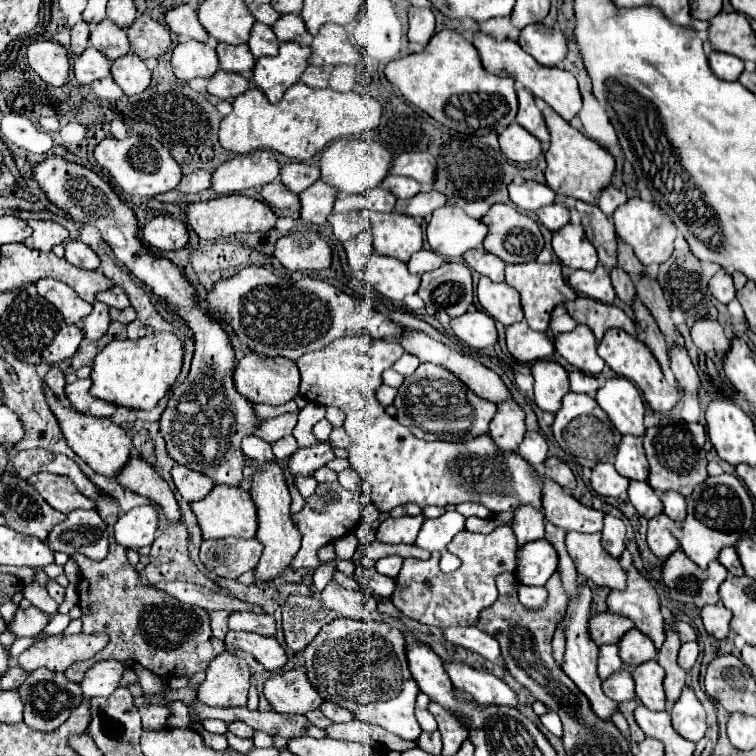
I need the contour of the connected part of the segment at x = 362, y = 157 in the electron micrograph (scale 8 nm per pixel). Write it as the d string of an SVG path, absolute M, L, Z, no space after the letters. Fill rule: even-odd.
M340 139L322 151L320 179L342 195L364 193L382 183L382 179L388 175L390 163L392 163L392 155L380 143L360 141L360 139Z

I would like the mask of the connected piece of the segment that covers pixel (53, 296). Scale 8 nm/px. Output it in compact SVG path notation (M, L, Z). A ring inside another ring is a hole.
M48 277L48 279L40 279L36 283L36 287L38 287L38 295L44 297L46 301L50 301L62 313L66 323L78 323L92 311L92 305L82 301L76 295L76 291L72 291L62 281Z

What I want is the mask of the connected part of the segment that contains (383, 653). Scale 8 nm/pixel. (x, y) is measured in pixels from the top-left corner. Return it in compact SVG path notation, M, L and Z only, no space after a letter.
M334 619L308 643L304 657L308 681L324 701L336 703L356 719L380 725L406 741L418 739L422 729L414 717L414 701L420 689L416 681L408 677L406 639L398 629L374 621Z

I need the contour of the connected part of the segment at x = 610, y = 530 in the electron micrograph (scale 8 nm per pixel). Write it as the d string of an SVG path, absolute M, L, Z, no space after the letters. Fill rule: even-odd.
M606 515L602 529L602 547L616 559L624 551L624 535L626 535L624 523L614 515Z

